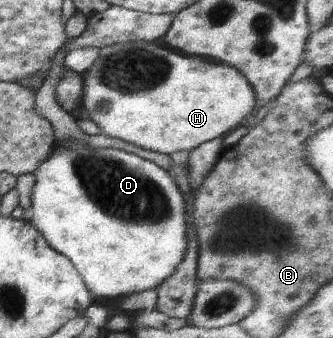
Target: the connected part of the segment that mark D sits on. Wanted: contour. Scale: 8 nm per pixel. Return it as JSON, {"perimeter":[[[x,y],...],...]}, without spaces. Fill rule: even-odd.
{"perimeter":[[[71,139],[64,145],[54,144],[51,154],[32,174],[35,176],[36,184],[32,193],[32,216],[30,222],[40,231],[40,234],[44,236],[47,243],[56,252],[63,254],[76,267],[87,286],[90,303],[108,304],[117,302],[129,294],[140,294],[140,292],[146,292],[146,290],[152,290],[152,288],[157,289],[183,262],[189,247],[187,208],[179,186],[164,168],[134,153],[113,148],[91,149],[84,146],[83,143],[77,143]]]}

